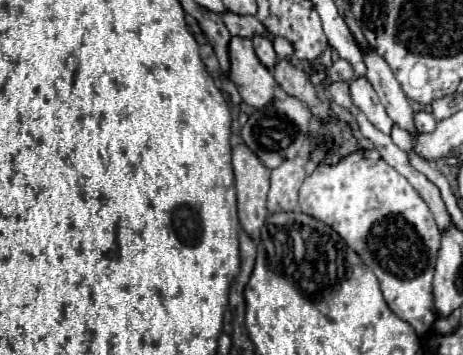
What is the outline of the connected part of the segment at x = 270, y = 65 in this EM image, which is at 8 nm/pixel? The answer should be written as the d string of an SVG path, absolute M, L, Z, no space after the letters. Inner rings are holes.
M254 37L254 49L256 49L256 55L260 59L260 63L268 69L268 71L274 71L274 65L278 63L278 55L272 47L272 41L268 37Z

